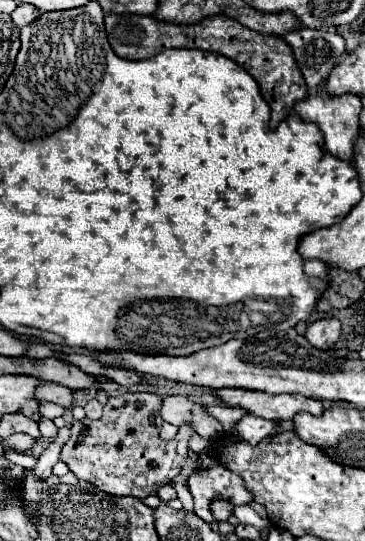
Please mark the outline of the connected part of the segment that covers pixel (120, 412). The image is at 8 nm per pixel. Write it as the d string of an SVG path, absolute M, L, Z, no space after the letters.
M147 392L111 397L105 403L101 419L83 419L71 425L71 437L61 449L61 461L65 461L79 479L93 483L109 495L145 499L157 493L159 487L171 483L179 475L181 465L189 457L187 443L193 435L193 429L183 425L173 439L163 441L159 435L163 424L161 404L160 396Z

